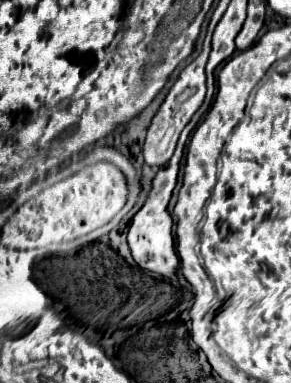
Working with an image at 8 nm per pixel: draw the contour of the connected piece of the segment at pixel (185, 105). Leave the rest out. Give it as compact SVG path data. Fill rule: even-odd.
M208 45L202 51L202 55L198 55L178 77L178 81L174 83L174 87L170 89L170 93L166 95L164 103L160 105L158 113L152 119L152 125L149 126L146 143L142 146L142 154L148 165L156 165L162 167L170 161L170 157L174 155L178 137L182 133L182 129L188 125L188 121L192 119L192 115L200 109L204 95L206 95L206 61L208 61Z

